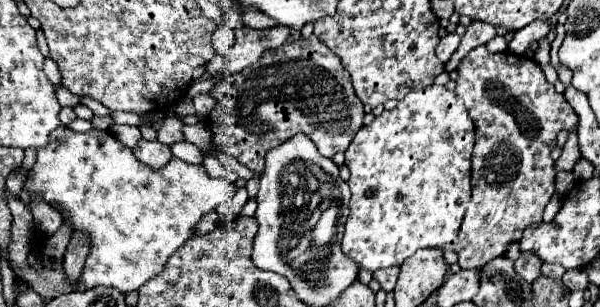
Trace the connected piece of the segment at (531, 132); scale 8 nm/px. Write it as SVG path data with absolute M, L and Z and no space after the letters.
M477 46L459 62L457 72L455 94L463 100L475 124L475 150L471 158L473 198L465 212L453 250L459 256L459 266L471 270L487 264L491 258L503 256L509 244L521 240L527 226L543 222L543 210L555 194L557 170L555 162L551 160L551 150L557 146L557 134L561 130L577 130L579 116L571 110L563 94L559 94L553 84L545 80L539 64L523 54L513 54L511 50L491 54L485 46Z

